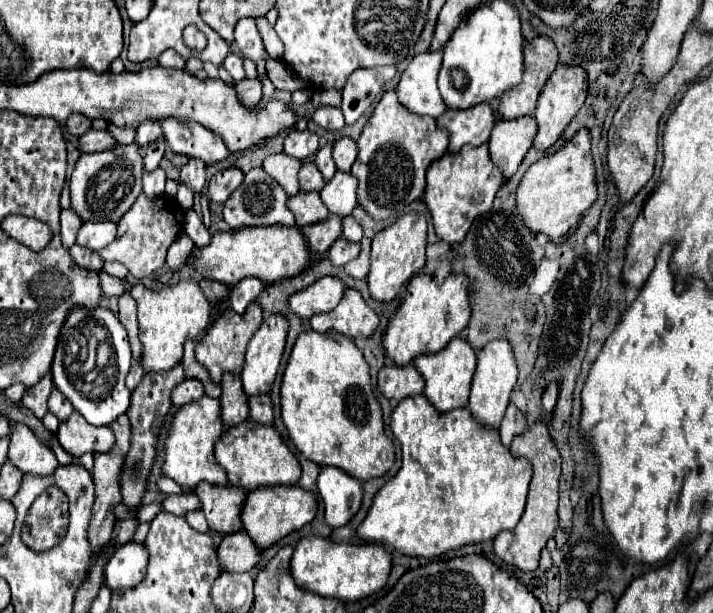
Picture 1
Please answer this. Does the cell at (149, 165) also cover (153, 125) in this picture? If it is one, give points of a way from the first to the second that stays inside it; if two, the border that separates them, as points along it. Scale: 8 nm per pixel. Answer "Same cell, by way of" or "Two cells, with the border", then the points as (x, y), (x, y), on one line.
Two cells, with the border (141, 149), (143, 147), (148, 146), (150, 142), (154, 142), (154, 140), (163, 139)

